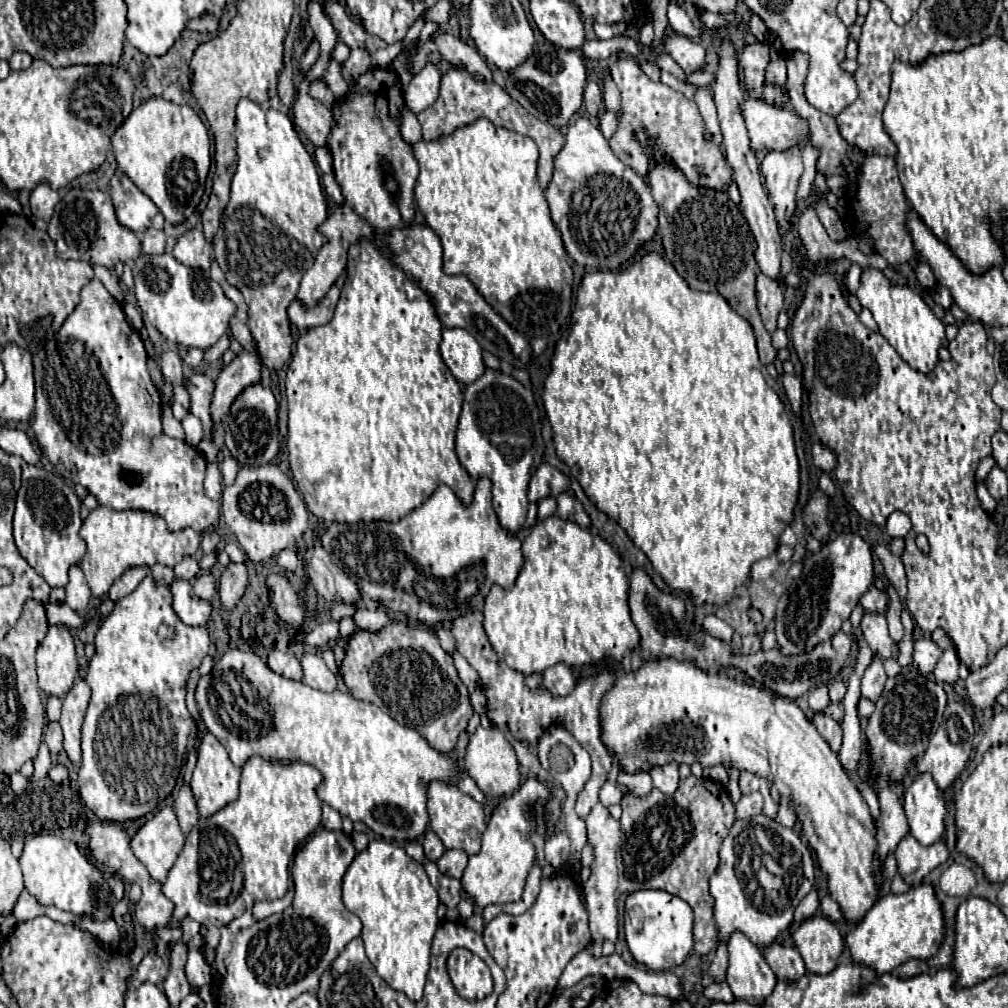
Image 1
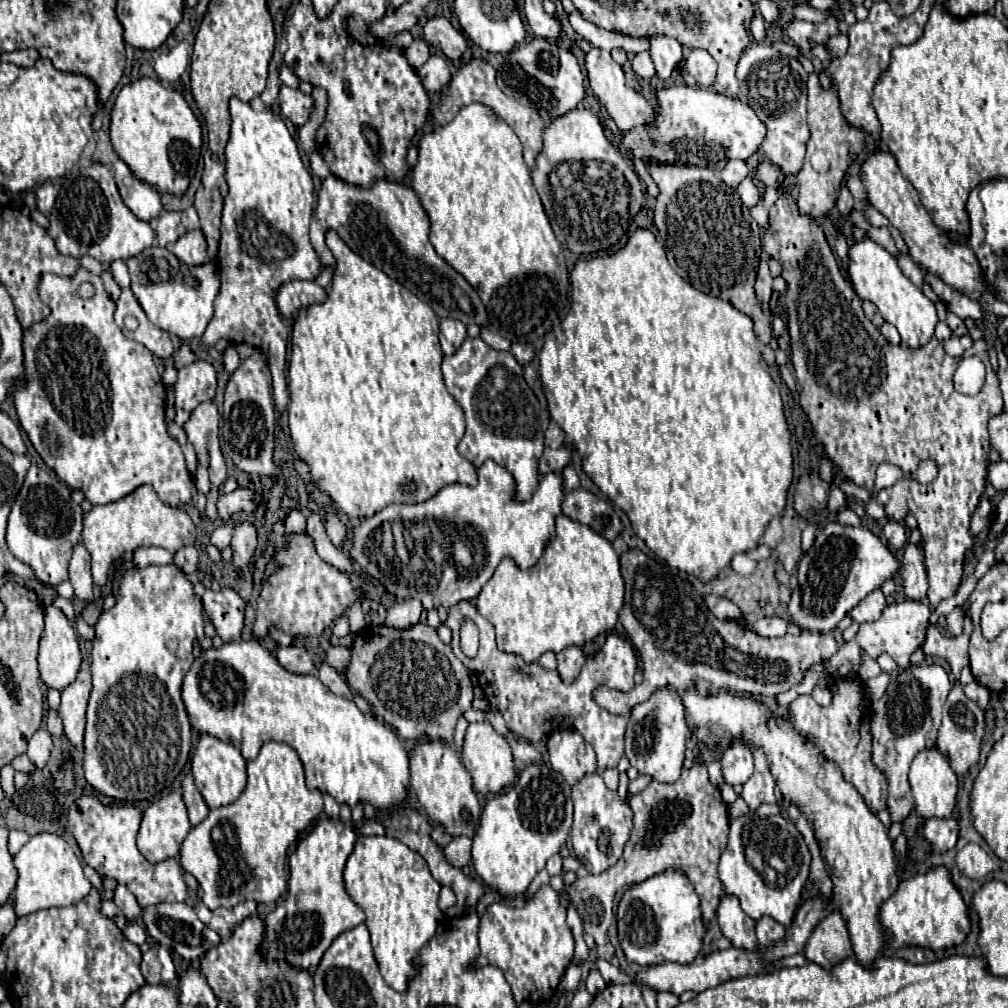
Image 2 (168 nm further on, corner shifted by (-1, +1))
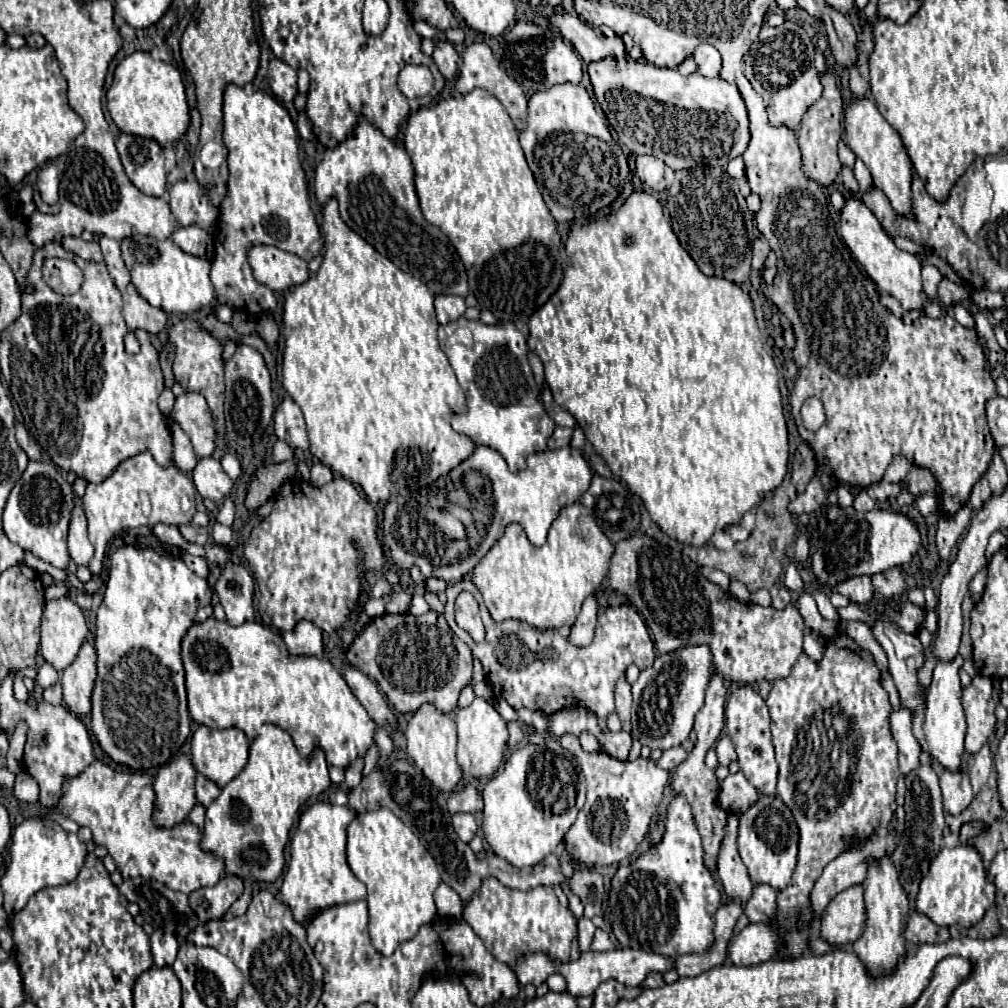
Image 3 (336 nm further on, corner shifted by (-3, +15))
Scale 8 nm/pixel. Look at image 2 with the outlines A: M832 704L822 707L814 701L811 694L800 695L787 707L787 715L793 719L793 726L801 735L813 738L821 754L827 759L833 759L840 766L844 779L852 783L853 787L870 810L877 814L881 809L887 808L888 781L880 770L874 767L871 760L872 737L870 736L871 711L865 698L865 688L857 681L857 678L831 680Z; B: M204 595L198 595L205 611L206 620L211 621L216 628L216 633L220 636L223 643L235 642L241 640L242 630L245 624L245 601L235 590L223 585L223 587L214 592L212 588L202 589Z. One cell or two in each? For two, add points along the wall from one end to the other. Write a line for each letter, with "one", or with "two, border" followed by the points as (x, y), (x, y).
A: one
B: one

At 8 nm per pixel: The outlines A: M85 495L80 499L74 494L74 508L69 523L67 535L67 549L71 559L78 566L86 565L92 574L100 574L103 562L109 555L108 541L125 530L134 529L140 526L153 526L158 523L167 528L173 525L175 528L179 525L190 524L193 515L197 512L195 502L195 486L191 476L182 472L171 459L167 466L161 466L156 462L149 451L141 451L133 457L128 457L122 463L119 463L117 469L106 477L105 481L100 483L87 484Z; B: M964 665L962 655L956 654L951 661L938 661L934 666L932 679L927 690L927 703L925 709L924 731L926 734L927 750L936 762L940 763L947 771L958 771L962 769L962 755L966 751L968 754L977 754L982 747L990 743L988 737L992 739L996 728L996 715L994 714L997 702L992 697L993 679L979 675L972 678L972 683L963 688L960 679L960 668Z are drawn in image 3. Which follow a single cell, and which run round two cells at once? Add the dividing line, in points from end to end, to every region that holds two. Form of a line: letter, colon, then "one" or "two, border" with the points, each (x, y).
A: two, border (81, 499), (86, 520), (87, 539), (93, 546), (93, 554), (87, 565)
B: two, border (962, 687), (960, 700), (966, 723), (964, 735), (965, 750)

